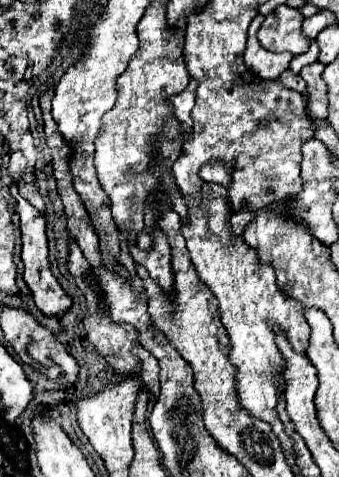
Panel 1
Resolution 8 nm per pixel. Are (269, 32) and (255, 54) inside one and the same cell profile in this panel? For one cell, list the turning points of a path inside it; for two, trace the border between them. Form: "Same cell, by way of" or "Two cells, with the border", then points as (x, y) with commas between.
Two cells, with the border (266, 17), (262, 26), (260, 26), (260, 30), (258, 30), (258, 34), (256, 34), (258, 42), (266, 50), (275, 53), (292, 53), (293, 56)

